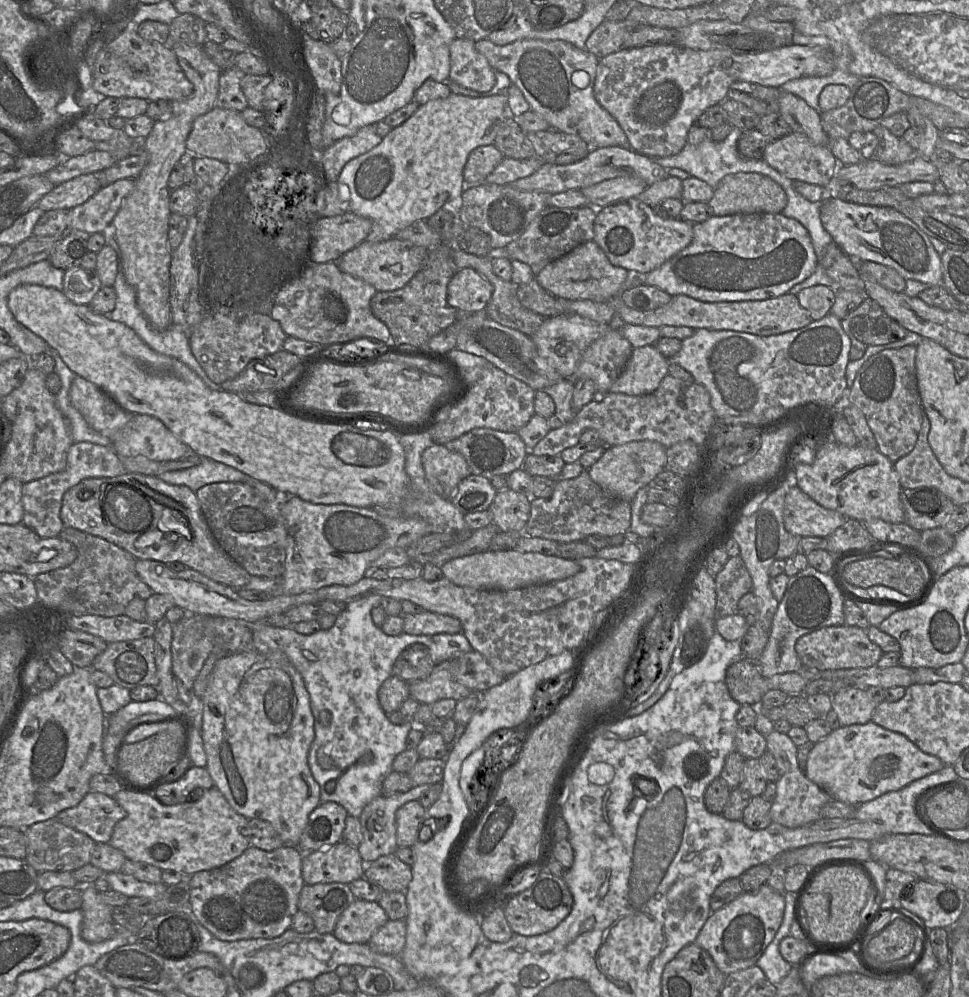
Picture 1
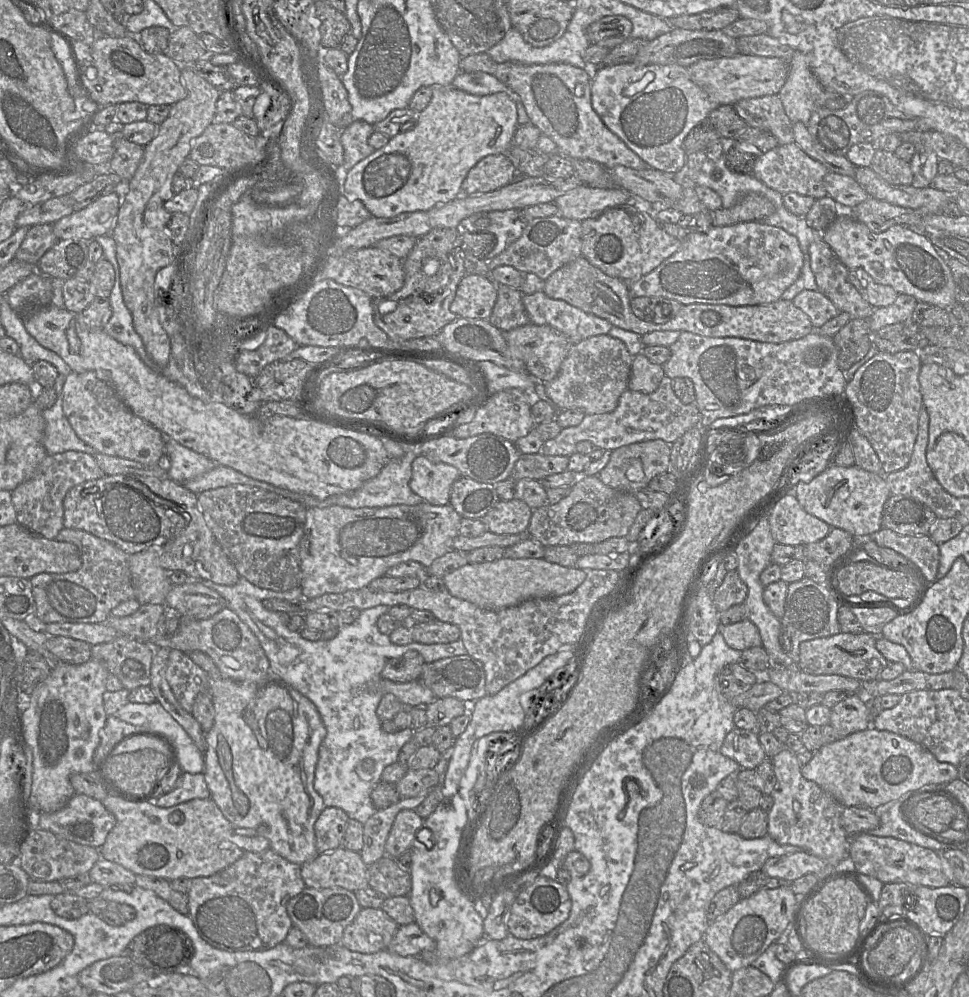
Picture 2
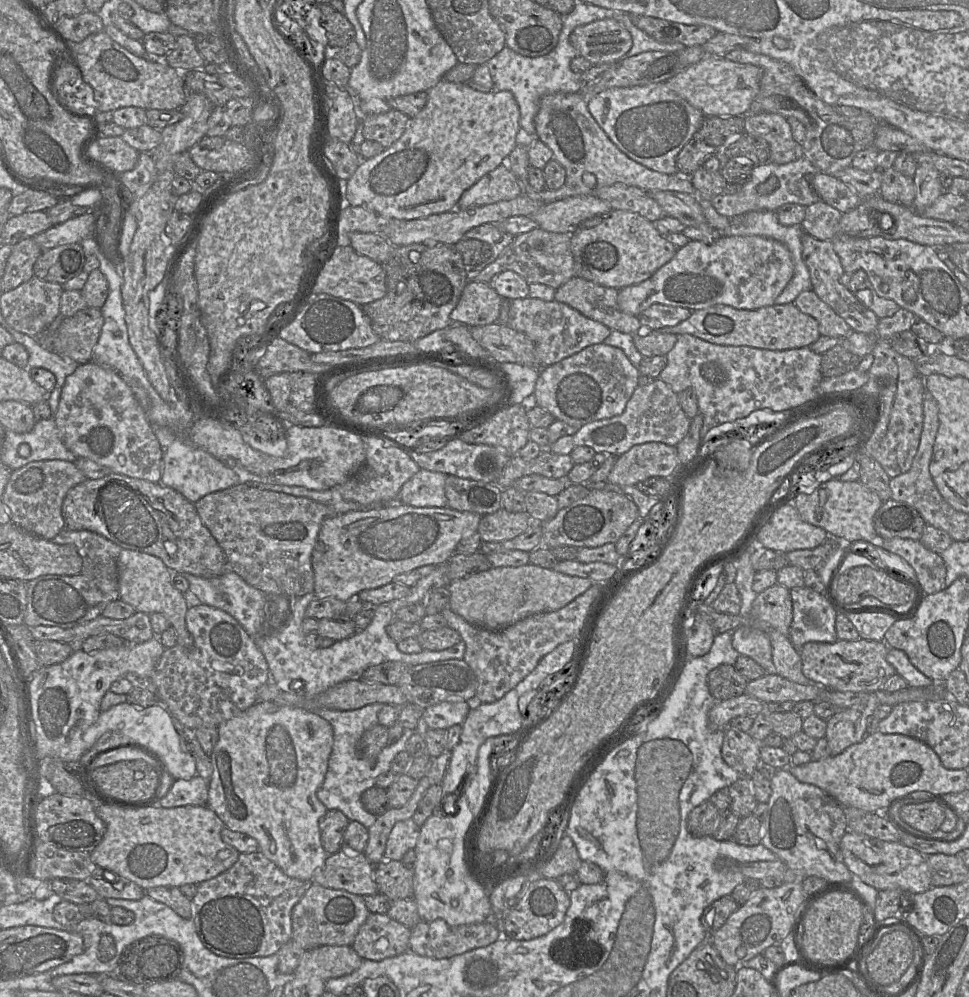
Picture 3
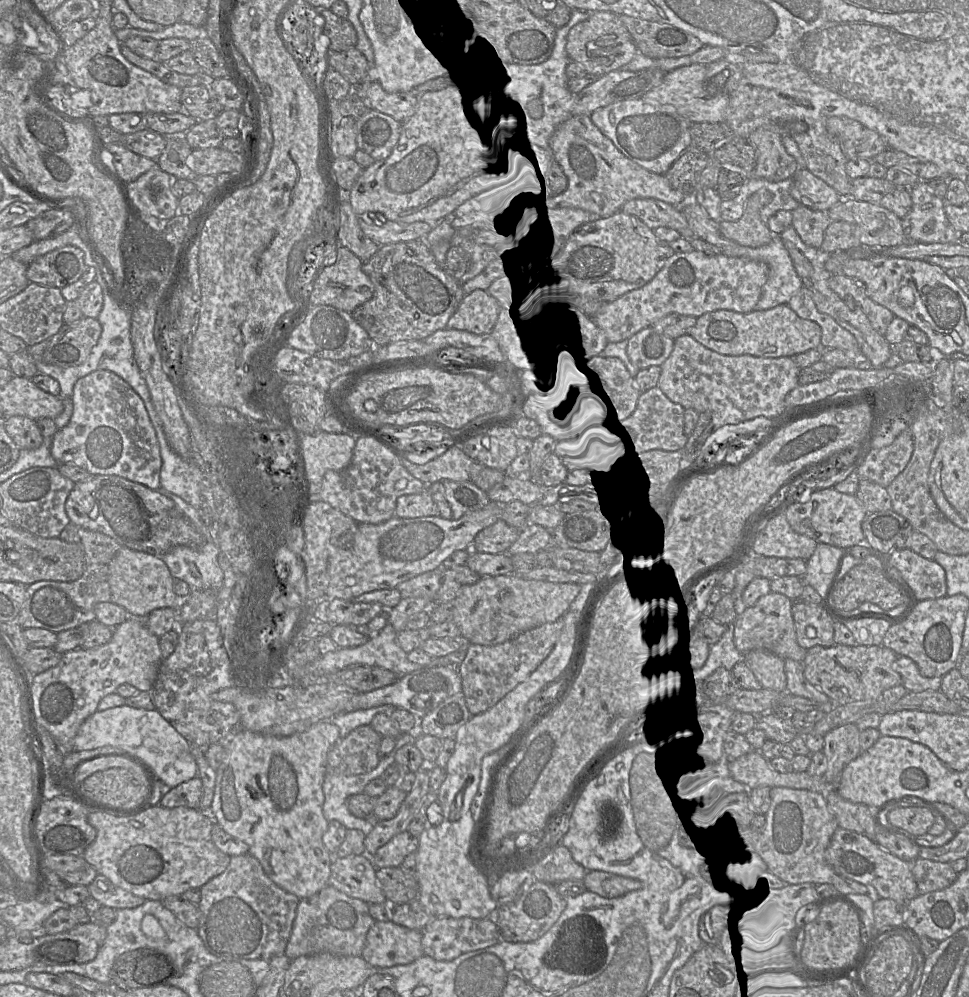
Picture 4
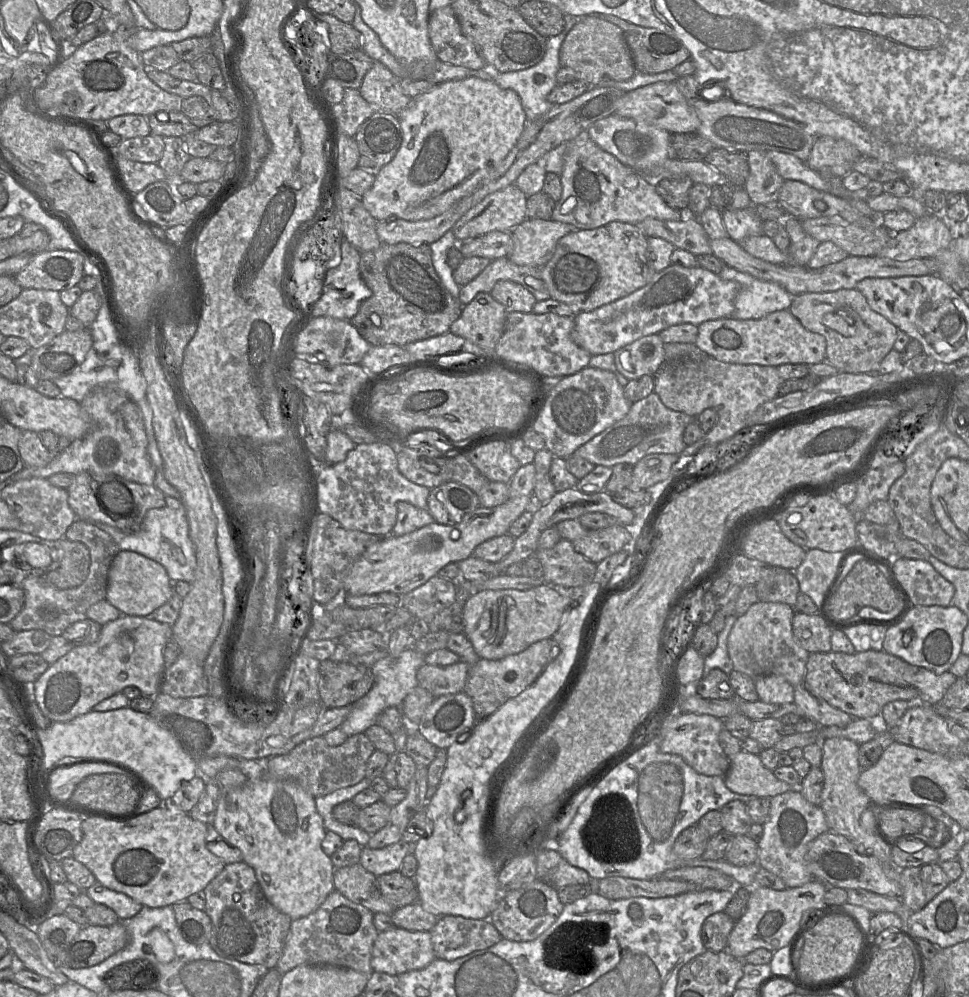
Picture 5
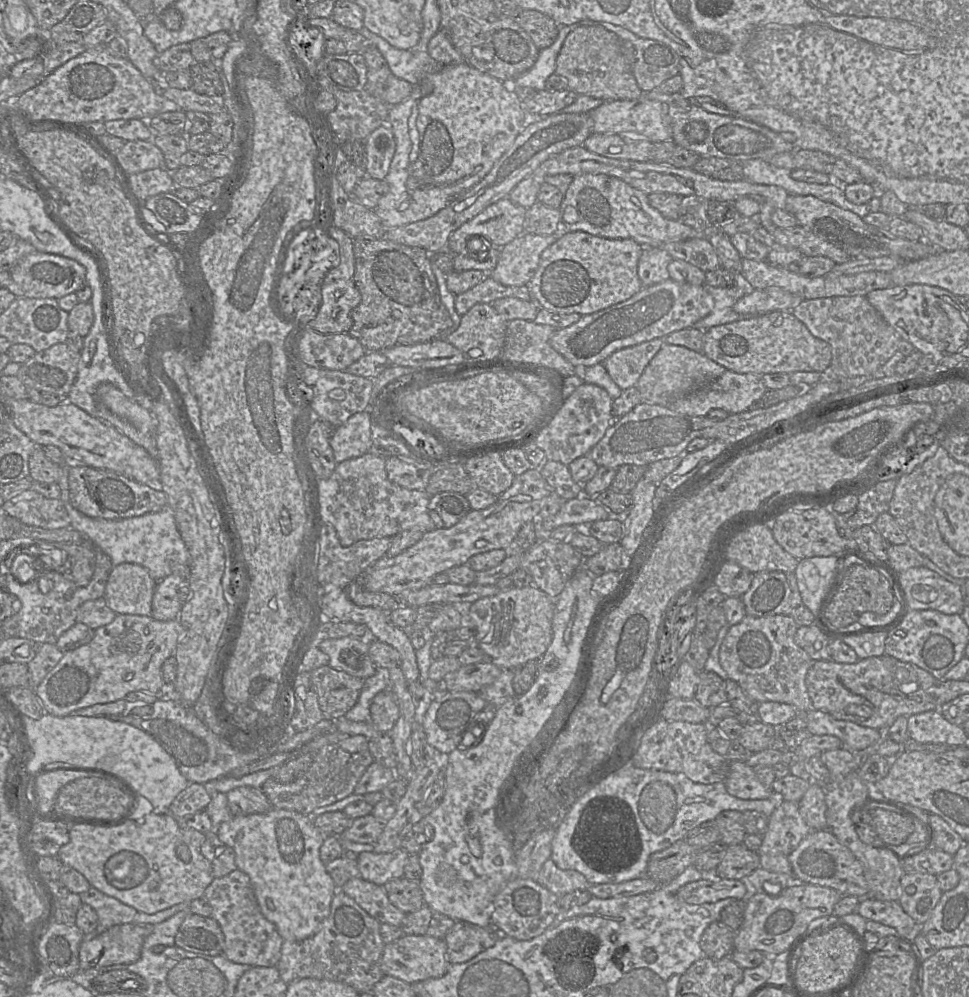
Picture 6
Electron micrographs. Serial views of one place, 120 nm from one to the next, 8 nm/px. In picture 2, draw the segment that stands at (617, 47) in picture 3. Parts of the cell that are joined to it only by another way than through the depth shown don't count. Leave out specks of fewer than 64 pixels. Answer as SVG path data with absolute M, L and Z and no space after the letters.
M604 16L587 29L590 44L598 44L608 49L621 44L631 37L632 23L625 16Z

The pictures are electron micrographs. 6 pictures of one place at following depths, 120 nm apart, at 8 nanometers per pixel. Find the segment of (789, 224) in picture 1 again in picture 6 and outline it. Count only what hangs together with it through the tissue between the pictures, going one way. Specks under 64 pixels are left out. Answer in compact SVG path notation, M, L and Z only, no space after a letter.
M671 278L642 288L631 298L598 312L582 315L576 323L557 329L549 339L551 347L575 367L590 367L603 363L611 354L626 347L635 346L684 328L691 328L697 321L707 316L713 309L713 301L705 285L682 284Z

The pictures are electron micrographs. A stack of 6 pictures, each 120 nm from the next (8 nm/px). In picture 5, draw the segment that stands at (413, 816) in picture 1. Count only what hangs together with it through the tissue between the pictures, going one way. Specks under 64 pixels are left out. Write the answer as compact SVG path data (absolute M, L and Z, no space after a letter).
M401 839L397 843L380 849L362 847L359 863L376 877L400 871L404 857L413 853L413 845Z

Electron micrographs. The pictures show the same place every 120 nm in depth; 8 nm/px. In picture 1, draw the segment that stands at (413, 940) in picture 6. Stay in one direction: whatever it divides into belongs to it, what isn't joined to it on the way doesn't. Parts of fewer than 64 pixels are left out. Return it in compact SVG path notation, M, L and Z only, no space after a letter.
M356 899L341 913L332 934L344 943L367 944L388 920L377 901Z

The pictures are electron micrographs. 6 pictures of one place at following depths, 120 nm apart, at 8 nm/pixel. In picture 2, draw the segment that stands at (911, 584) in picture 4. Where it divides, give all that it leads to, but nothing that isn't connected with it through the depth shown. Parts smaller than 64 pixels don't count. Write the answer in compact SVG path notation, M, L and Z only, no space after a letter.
M881 528L869 538L878 545L891 548L907 558L923 574L929 586L937 580L940 548L929 535L906 536Z

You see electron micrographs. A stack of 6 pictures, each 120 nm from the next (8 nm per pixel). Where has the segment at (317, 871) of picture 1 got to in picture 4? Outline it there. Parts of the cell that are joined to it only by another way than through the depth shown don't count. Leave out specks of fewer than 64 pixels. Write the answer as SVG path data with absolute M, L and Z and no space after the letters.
M366 853L334 858L330 866L328 886L367 904L386 903L376 877L376 867Z

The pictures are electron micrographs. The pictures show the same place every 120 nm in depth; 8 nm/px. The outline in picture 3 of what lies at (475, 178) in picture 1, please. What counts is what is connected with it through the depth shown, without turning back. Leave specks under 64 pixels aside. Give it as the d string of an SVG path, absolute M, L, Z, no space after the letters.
M502 163L465 190L457 207L464 209L470 206L493 204L514 199L520 194L521 189L515 175L507 163Z

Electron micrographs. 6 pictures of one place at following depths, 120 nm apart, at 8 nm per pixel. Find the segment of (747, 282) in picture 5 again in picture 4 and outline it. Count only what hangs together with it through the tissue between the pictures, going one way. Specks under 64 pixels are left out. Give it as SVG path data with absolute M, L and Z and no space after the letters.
M772 234L772 240L767 244L767 247L768 245L775 251L767 257L756 259L739 257L763 262L769 269L767 282L763 286L755 310L768 310L778 305L788 304L790 299L803 288L803 282L793 266L780 235Z

